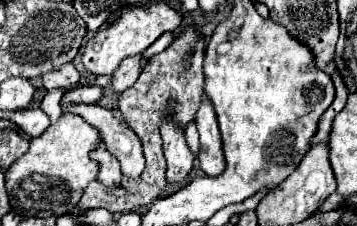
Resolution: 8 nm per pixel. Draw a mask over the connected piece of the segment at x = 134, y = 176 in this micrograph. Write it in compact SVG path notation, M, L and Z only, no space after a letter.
M97 104L69 106L67 112L83 116L85 120L89 120L89 124L99 128L109 152L121 162L123 176L131 180L141 180L141 174L145 168L145 156L137 134L127 124L123 124L107 108L101 108Z

